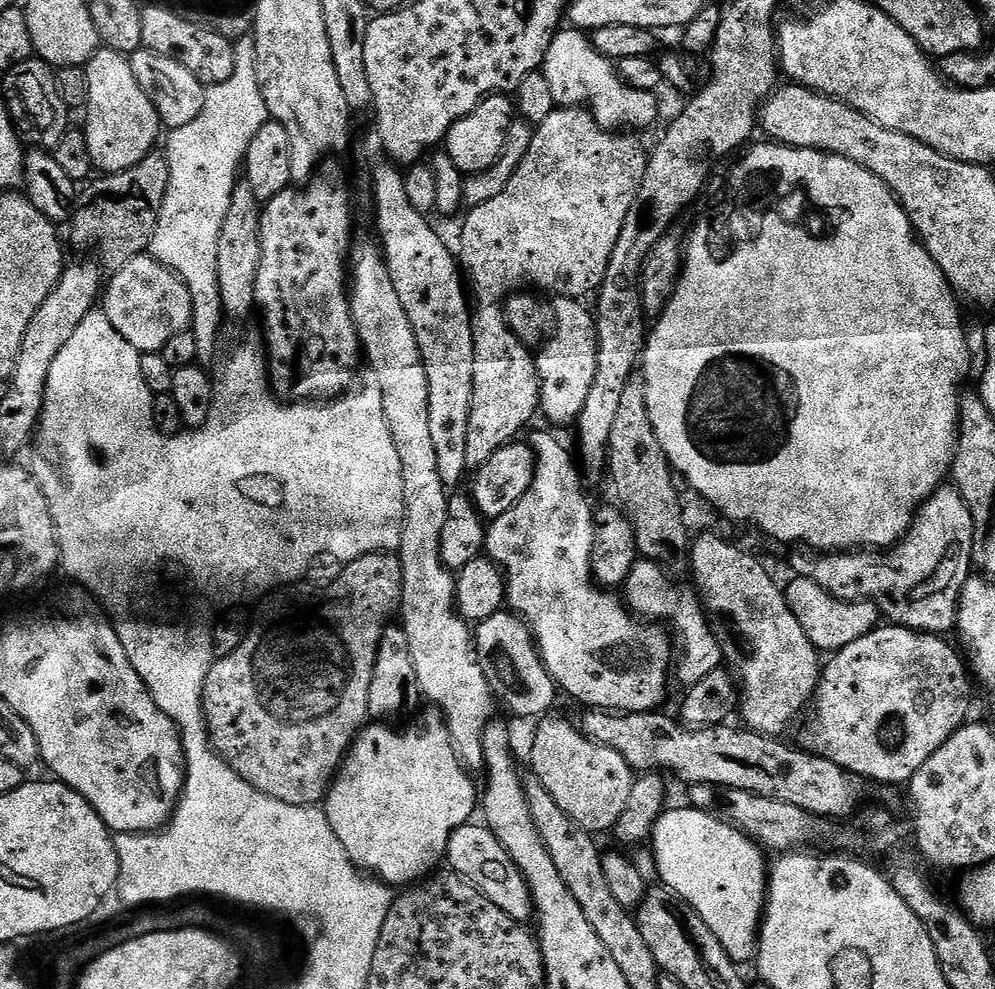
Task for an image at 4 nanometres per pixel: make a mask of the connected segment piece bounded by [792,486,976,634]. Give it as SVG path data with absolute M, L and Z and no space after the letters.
M941 486L916 513L916 521L910 526L904 539L887 550L853 550L835 554L804 554L792 560L793 573L805 576L834 598L849 602L871 602L876 604L893 625L911 628L914 632L948 634L955 629L956 611L964 583L974 568L972 547L974 546L974 518L954 486Z

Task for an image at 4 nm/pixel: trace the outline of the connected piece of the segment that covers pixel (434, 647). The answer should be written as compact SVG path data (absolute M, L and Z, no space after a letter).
M357 243L350 253L348 304L352 307L354 326L363 355L366 357L367 367L368 364L372 367L372 372L376 375L374 383L382 390L382 408L386 410L390 438L394 438L398 462L402 462L404 529L400 535L398 555L404 582L398 616L399 619L404 619L402 627L406 634L406 642L410 642L410 658L414 658L416 687L422 696L432 703L429 705L435 706L444 717L460 763L469 773L476 774L484 766L482 738L486 734L486 726L493 721L492 711L498 708L498 701L492 695L492 687L480 665L473 629L469 621L456 610L456 576L453 569L446 567L442 562L440 553L442 530L446 530L446 522L450 515L450 500L448 504L450 492L442 482L442 474L438 474L438 453L434 451L434 441L430 434L430 390L426 366L422 362L418 340L414 338L414 328L410 326L410 318L406 318L406 310L402 310L402 301L394 291L394 282L390 282L390 270L384 261L384 253L375 243L372 244Z

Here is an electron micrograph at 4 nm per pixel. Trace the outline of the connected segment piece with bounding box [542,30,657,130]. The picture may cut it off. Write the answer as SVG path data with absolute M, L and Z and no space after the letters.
M579 30L557 31L550 42L550 50L546 50L546 58L542 71L546 82L550 82L550 94L554 94L554 102L562 108L585 108L591 112L603 128L609 130L636 130L632 128L648 128L656 120L656 96L651 92L639 92L620 79L617 65L607 60L594 47L591 39Z

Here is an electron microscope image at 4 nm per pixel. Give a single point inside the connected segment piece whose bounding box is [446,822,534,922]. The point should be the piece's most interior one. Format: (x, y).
(473, 853)

